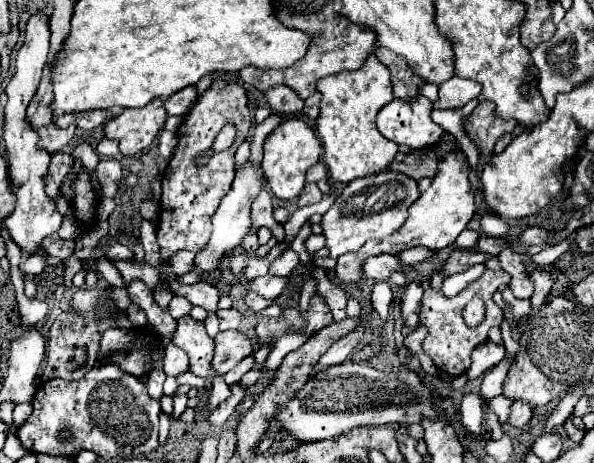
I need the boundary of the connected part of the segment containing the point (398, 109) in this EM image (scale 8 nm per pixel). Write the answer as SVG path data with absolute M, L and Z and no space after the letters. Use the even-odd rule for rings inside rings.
M426 96L394 98L376 116L382 136L412 150L436 144L444 130L430 118L432 102Z

